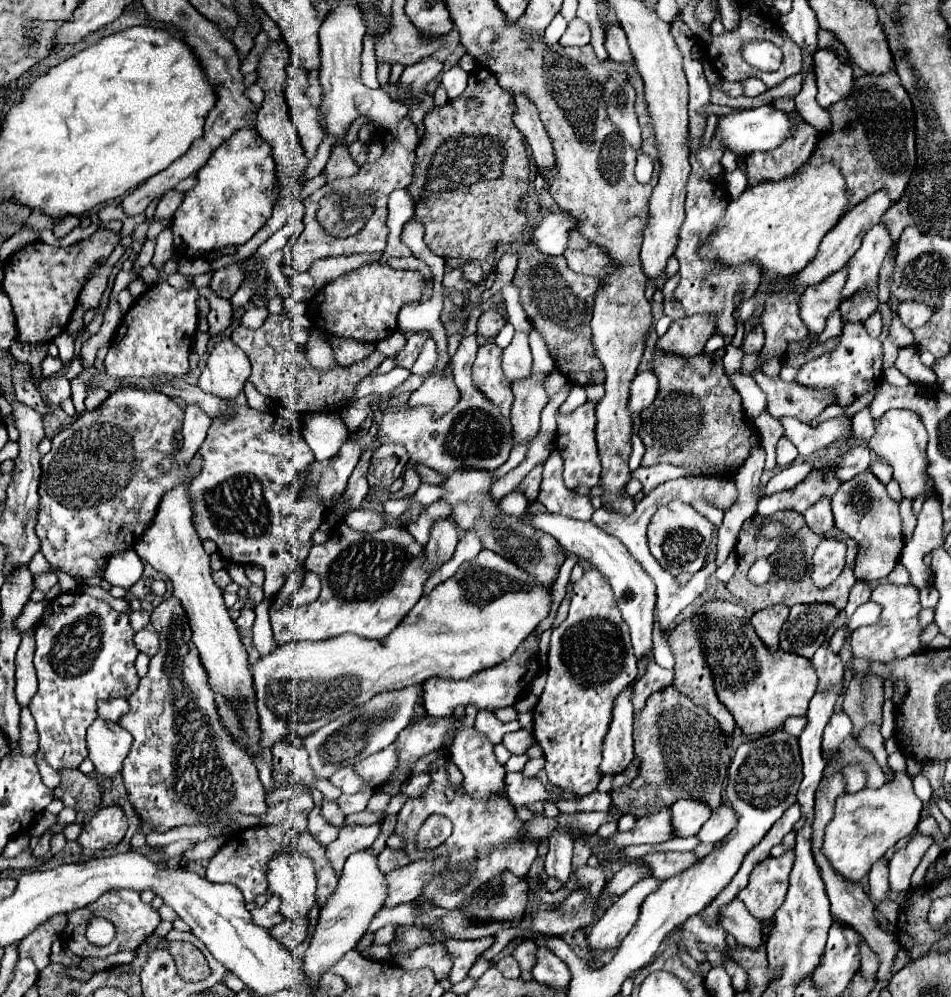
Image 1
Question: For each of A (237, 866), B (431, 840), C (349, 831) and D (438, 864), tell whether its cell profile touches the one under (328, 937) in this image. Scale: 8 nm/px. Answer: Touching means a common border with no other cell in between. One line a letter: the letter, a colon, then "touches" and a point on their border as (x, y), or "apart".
A: touches (332, 894)
B: apart
C: touches (347, 859)
D: touches (386, 889)

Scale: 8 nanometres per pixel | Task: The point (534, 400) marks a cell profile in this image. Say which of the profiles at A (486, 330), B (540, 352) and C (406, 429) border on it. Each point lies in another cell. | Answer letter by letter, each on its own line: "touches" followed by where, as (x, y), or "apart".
A: apart
B: touches (537, 375)
C: touches (511, 430)

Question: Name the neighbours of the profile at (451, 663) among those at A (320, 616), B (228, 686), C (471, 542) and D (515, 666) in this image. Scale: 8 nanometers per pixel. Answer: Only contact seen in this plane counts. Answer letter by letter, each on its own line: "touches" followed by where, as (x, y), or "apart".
A: touches (353, 633)
B: touches (256, 706)
C: touches (454, 572)
D: touches (480, 670)

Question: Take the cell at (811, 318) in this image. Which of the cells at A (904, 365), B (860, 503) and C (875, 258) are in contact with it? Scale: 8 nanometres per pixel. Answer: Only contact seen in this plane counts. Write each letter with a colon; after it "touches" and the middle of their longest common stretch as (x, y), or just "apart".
A: apart
B: apart
C: touches (844, 283)

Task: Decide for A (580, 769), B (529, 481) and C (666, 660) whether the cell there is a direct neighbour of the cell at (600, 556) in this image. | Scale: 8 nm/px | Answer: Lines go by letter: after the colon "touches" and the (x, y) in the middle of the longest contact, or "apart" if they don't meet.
A: touches (618, 607)
B: touches (524, 493)
C: touches (652, 639)

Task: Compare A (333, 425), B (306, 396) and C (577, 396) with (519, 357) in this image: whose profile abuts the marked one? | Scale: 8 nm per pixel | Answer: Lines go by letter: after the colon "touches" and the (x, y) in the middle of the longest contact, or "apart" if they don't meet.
A: apart
B: apart
C: apart

